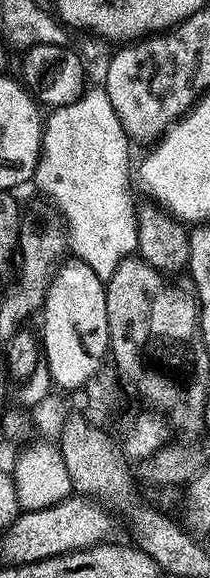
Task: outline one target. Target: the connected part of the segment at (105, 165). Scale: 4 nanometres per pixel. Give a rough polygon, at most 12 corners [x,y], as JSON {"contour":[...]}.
{"contour":[[102,87],[45,120],[33,184],[100,279],[132,255],[131,147]]}

